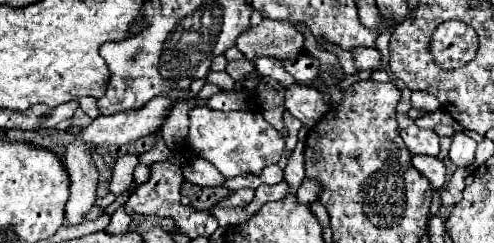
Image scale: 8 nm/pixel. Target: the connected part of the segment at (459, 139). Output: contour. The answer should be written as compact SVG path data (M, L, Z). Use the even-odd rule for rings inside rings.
M454 134L452 136L452 146L450 146L450 160L456 166L466 166L472 162L476 150L476 142L464 134Z

